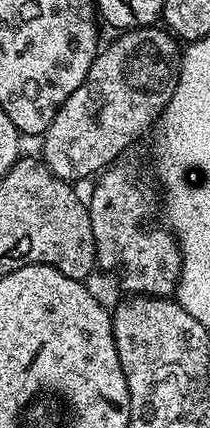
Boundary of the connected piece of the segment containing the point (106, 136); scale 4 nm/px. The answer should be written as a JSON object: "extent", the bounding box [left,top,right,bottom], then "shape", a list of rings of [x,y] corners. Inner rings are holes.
{"extent":[41,25,180,183],"shape":[[[145,25],[143,29],[119,32],[115,37],[118,38],[94,58],[84,83],[64,99],[41,138],[41,160],[62,181],[79,183],[109,169],[133,141],[151,132],[174,94],[180,42],[169,29]]]}

